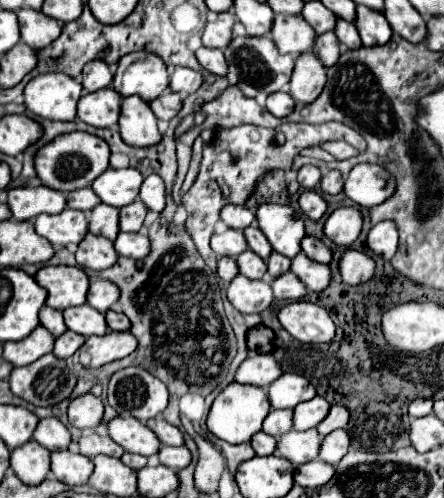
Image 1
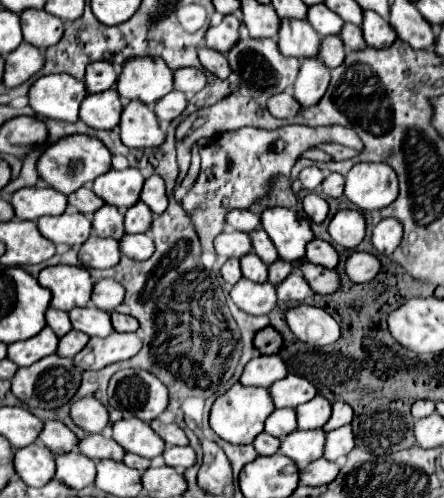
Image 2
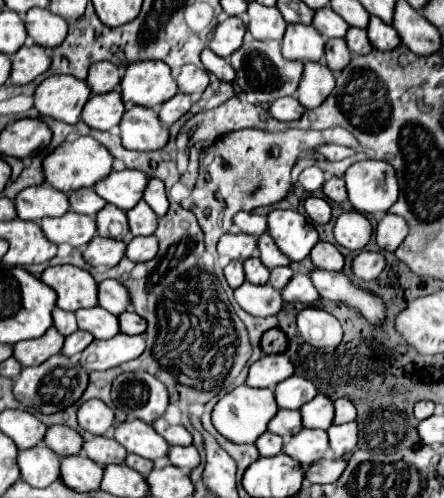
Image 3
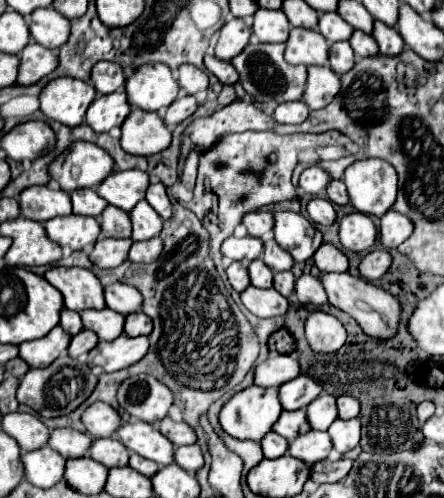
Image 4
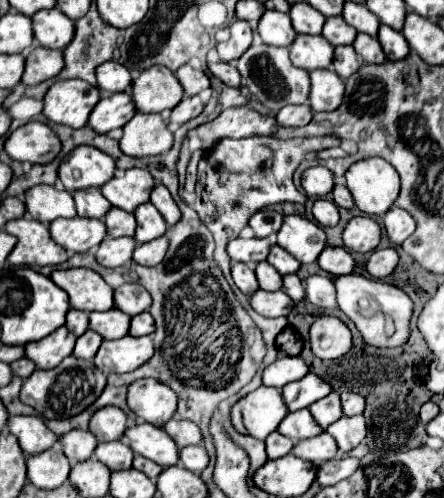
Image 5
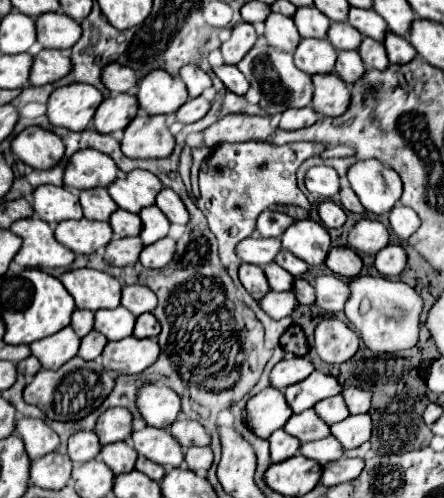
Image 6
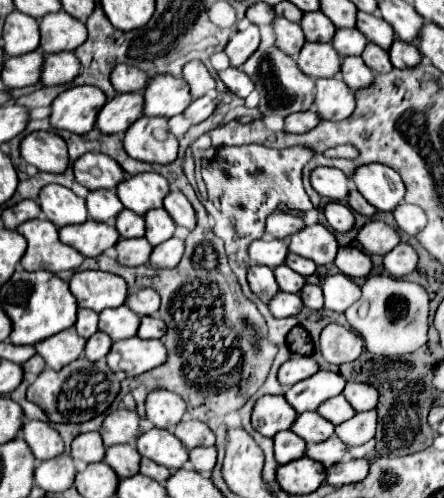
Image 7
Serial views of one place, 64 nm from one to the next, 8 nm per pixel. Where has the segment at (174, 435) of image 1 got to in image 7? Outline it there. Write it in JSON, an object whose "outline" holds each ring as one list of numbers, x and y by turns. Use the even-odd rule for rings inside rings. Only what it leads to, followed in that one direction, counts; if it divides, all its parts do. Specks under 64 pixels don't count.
{"outline":[[184,418,176,428,174,434,178,436,178,440,188,448,196,448,196,446,214,446,214,434,212,430,194,418]]}

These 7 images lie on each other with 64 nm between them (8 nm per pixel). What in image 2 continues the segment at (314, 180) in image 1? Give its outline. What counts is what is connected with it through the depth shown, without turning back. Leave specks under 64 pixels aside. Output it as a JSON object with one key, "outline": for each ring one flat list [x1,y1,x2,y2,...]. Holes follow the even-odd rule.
{"outline":[[308,166,308,168,304,168,304,170,300,172,298,180,302,182,304,190,312,192,312,190,316,190,316,186,324,180,324,172,322,172,320,168,316,168,316,166]]}

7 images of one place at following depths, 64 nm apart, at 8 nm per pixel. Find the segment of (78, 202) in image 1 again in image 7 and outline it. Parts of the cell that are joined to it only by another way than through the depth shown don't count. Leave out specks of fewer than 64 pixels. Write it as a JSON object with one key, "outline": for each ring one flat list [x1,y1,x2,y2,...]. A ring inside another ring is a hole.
{"outline":[[92,190,86,196,88,216,96,222,112,222,118,212,124,210,114,190]]}

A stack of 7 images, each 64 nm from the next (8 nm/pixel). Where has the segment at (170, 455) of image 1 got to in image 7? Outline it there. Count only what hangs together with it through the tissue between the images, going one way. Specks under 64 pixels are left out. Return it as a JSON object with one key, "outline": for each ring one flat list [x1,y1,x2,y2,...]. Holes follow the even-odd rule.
{"outline":[[210,446,210,448,192,448,190,450,190,464,198,474,210,478,210,472,216,464,216,448,214,446]]}

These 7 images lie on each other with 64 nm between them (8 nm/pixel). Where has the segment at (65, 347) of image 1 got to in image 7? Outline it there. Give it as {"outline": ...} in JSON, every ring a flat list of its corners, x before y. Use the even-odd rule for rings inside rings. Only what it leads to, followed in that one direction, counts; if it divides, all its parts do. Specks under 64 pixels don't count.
{"outline":[[96,332,94,336,90,336,90,338,86,340,84,356,86,356,88,360,96,362,96,360,100,360,100,358,104,358,104,356,108,354,108,348,110,348,110,346,112,346,110,336,104,334,104,332]]}

